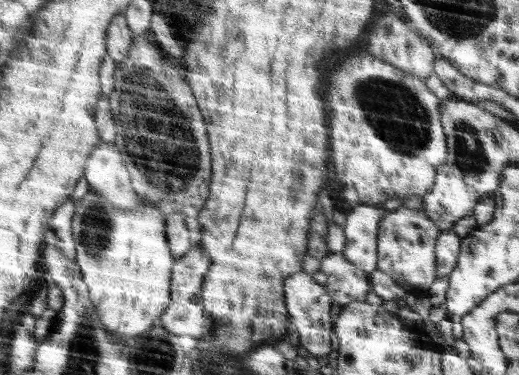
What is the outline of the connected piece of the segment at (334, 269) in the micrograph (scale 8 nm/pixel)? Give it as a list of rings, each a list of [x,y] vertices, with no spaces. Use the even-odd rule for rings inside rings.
[[[342,252],[321,258],[320,271],[327,275],[325,286],[337,305],[363,302],[371,290],[369,274],[347,260]]]

